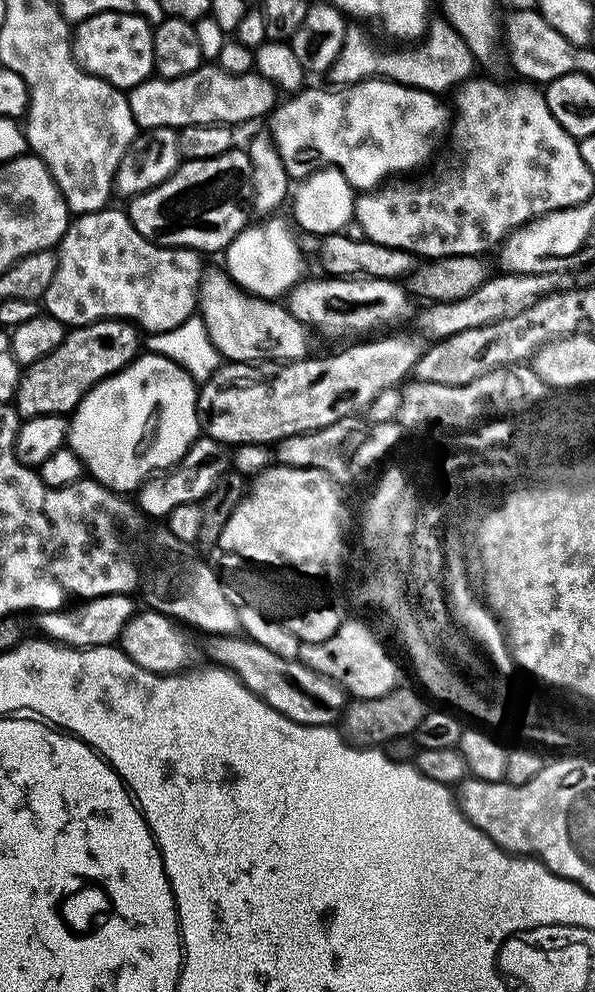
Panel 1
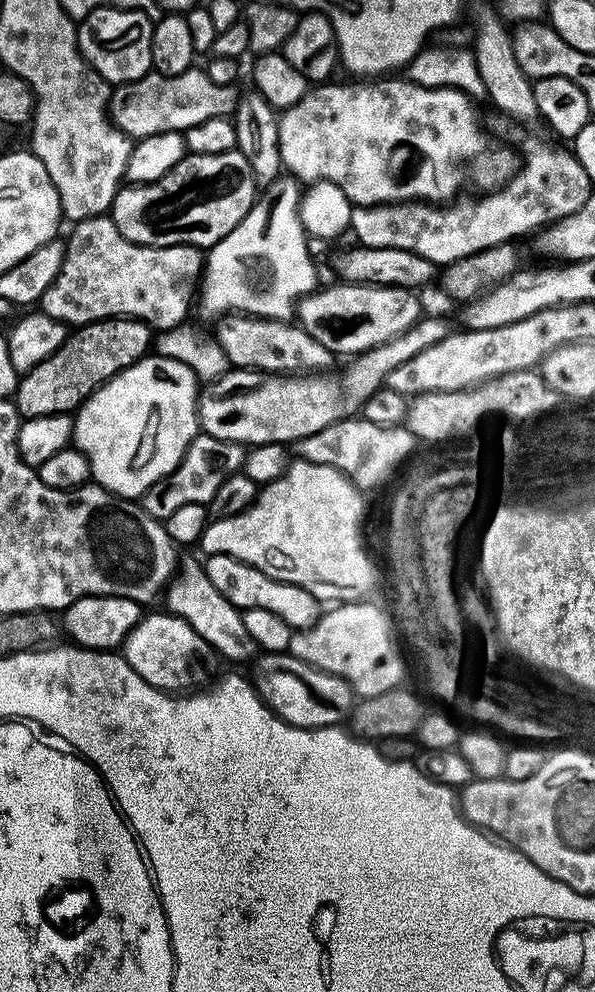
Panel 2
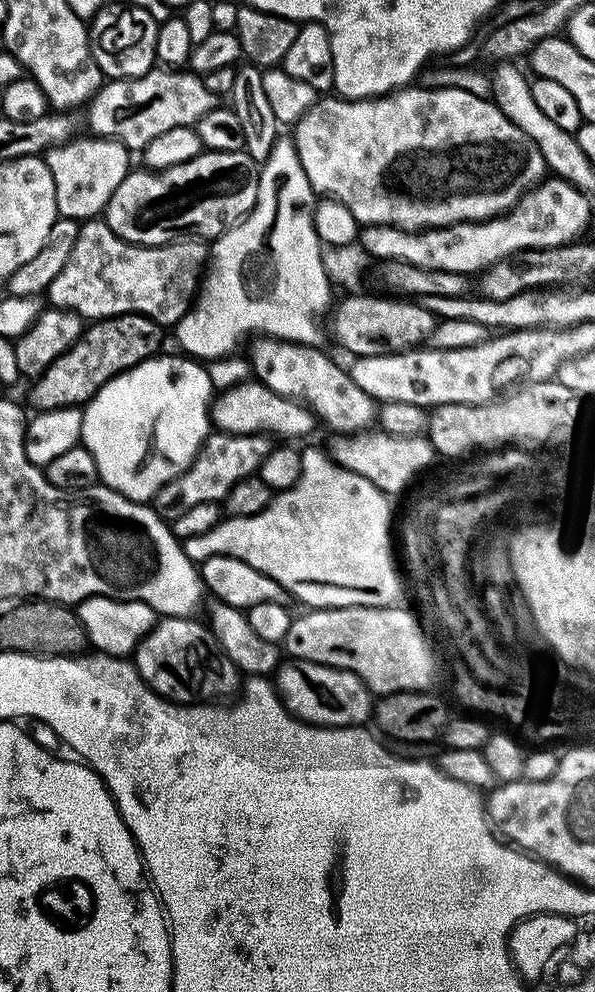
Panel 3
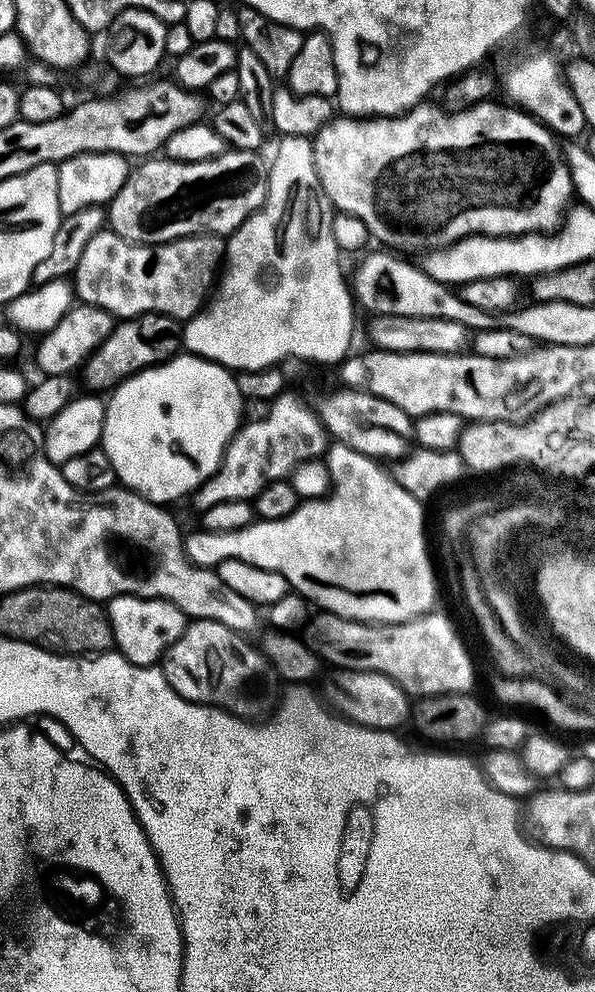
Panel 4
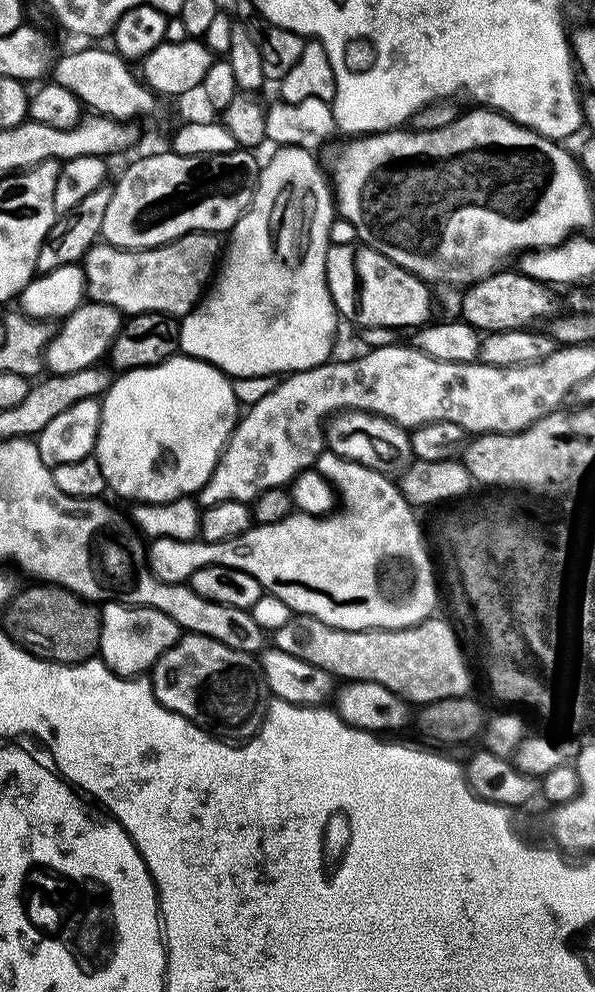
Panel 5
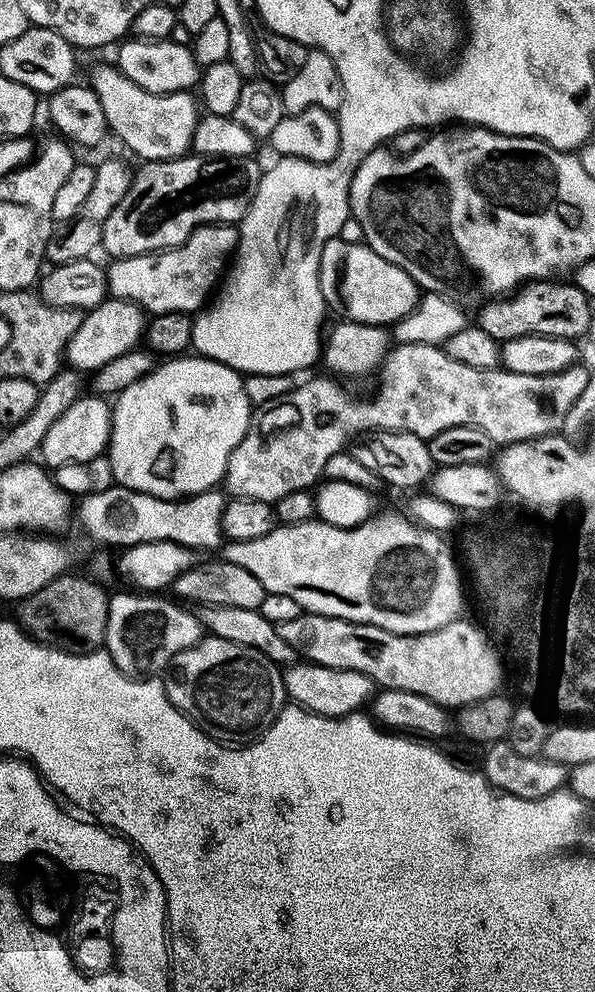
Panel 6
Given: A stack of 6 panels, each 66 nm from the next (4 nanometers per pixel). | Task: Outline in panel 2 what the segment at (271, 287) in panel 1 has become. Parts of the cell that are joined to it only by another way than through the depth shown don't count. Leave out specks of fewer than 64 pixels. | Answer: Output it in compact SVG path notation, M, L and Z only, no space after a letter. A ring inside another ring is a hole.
M282 179L276 180L278 182L273 186L272 193L265 200L263 197L262 203L257 202L239 226L207 249L202 283L198 288L198 308L200 304L200 312L206 319L219 321L229 314L265 316L270 320L285 322L293 319L293 305L291 308L288 304L268 304L263 308L262 305L255 304L256 296L248 285L248 268L252 271L252 280L256 284L263 282L264 268L268 272L276 272L277 282L289 284L296 298L305 295L306 288L303 288L303 284L315 282L316 268L308 253L310 240L300 223L302 188L295 179Z

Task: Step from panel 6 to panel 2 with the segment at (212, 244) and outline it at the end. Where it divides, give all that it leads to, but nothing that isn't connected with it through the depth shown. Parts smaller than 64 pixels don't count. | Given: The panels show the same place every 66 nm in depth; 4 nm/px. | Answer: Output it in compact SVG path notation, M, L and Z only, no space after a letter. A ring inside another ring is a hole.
M108 214L75 221L73 228L76 229L66 236L62 270L46 290L42 301L42 310L47 316L65 326L93 324L95 320L109 318L131 318L142 320L156 330L179 328L187 321L184 319L188 316L188 307L191 304L193 307L206 263L201 249L192 244L175 244L165 248L136 244L120 232L119 226Z

